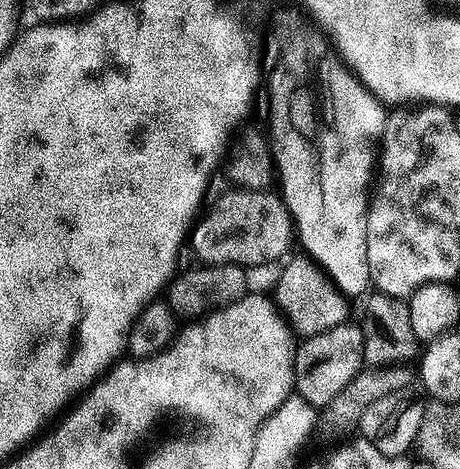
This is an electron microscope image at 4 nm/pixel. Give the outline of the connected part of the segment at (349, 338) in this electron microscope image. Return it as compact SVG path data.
M347 320L338 327L330 328L329 331L305 337L297 345L292 373L294 390L311 406L317 408L328 406L354 380L356 374L365 369L364 331L359 325L352 324Z

